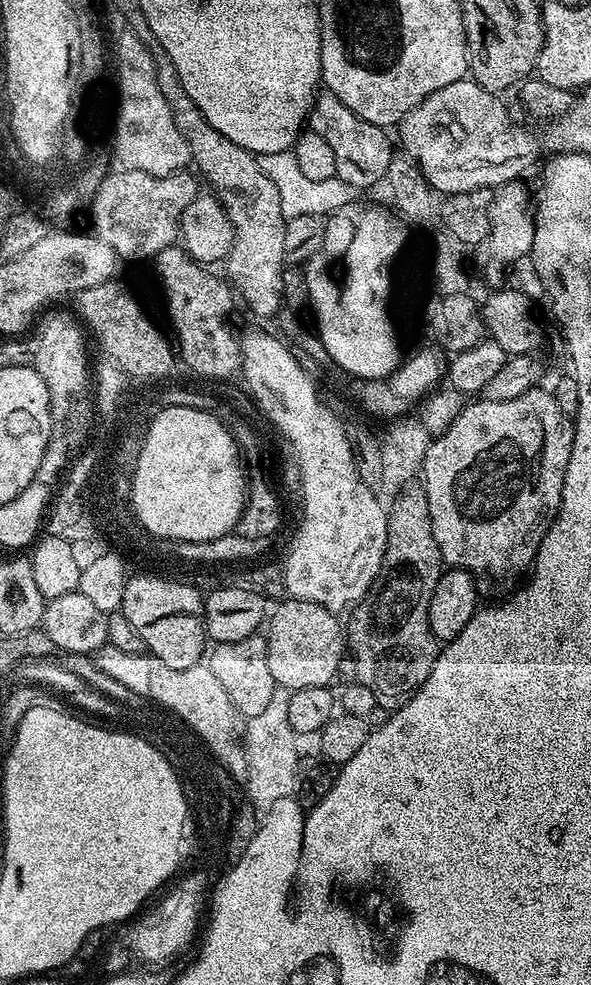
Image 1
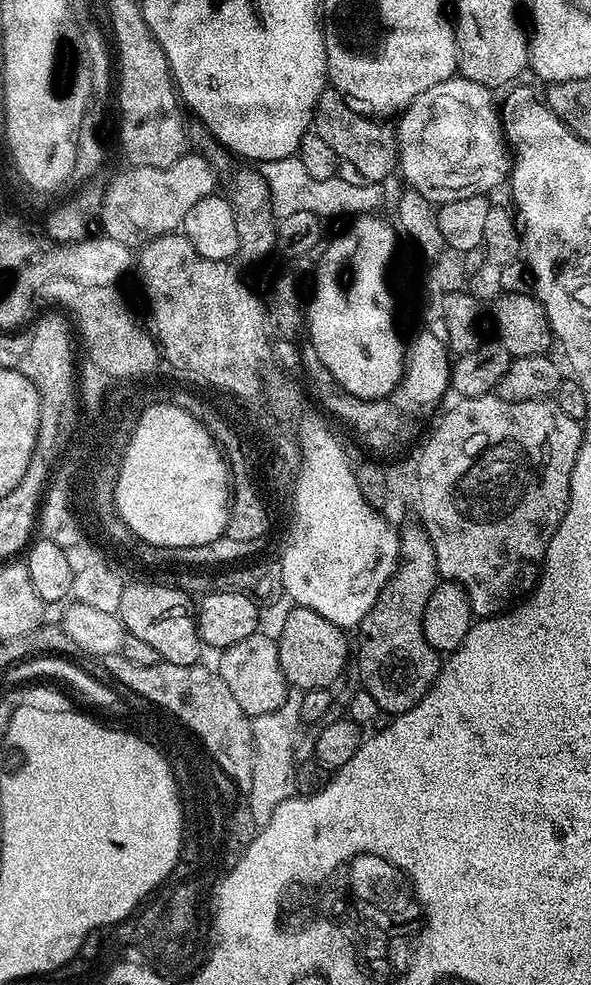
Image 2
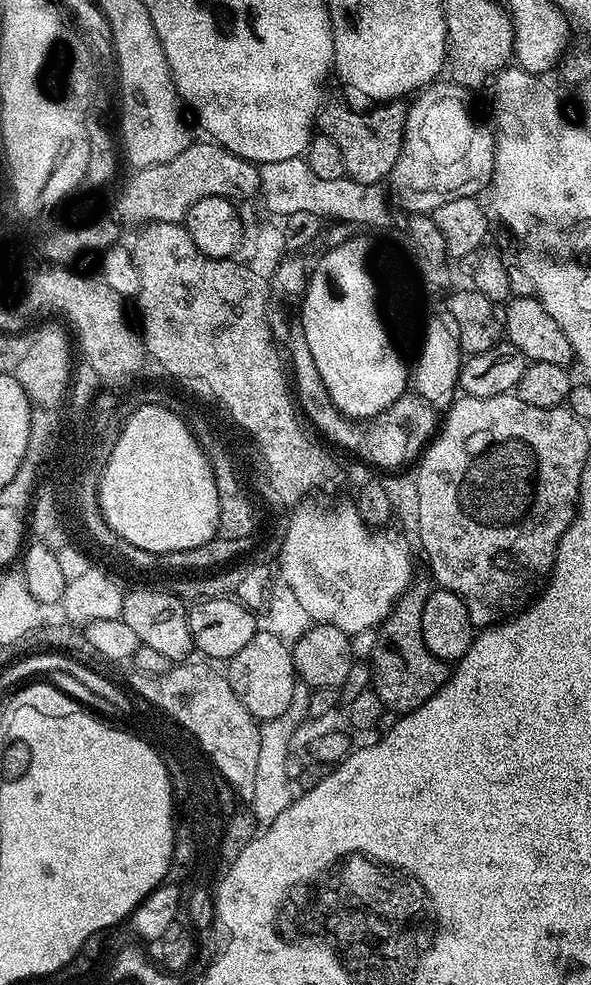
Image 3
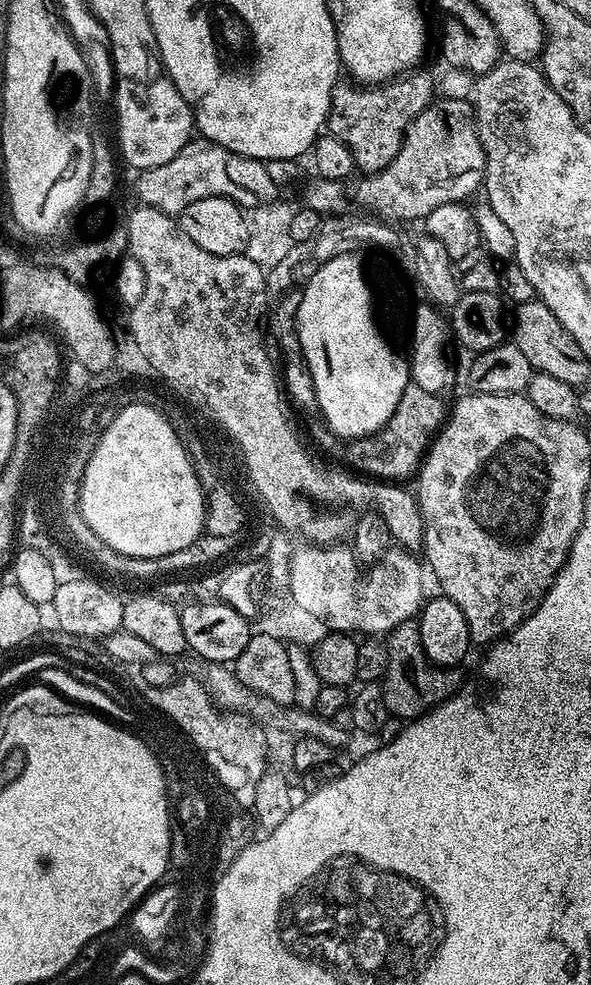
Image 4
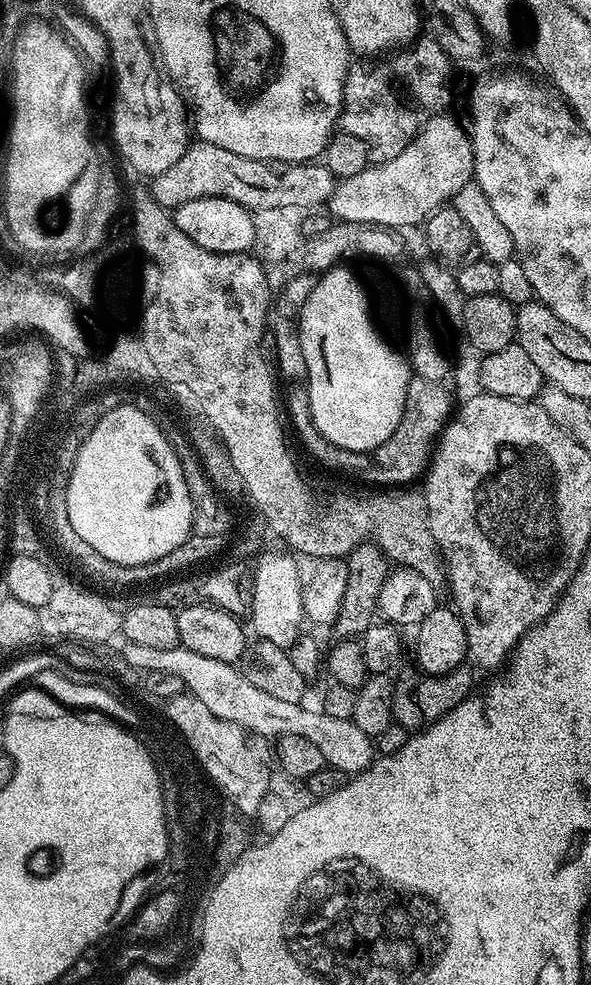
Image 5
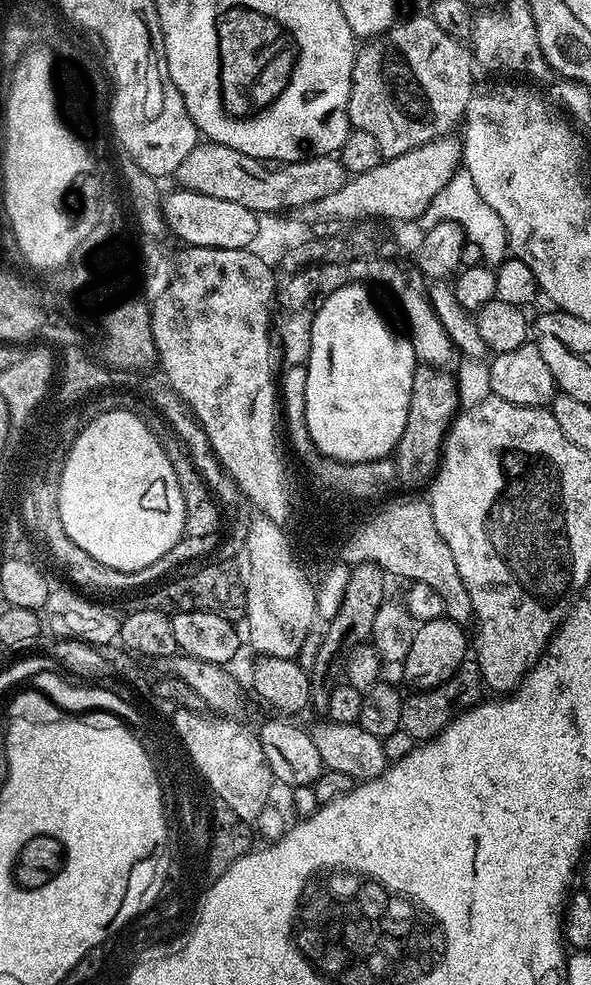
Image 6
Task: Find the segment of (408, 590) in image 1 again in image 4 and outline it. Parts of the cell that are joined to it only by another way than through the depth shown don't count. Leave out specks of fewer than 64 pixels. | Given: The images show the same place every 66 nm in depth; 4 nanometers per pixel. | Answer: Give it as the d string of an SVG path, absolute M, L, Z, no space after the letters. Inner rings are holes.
M415 623L399 624L393 632L387 633L386 651L388 661L384 667L382 687L386 706L391 715L402 722L411 722L425 716L431 708L436 708L443 700L449 700L459 692L466 677L456 666L431 664L422 650L420 629Z

